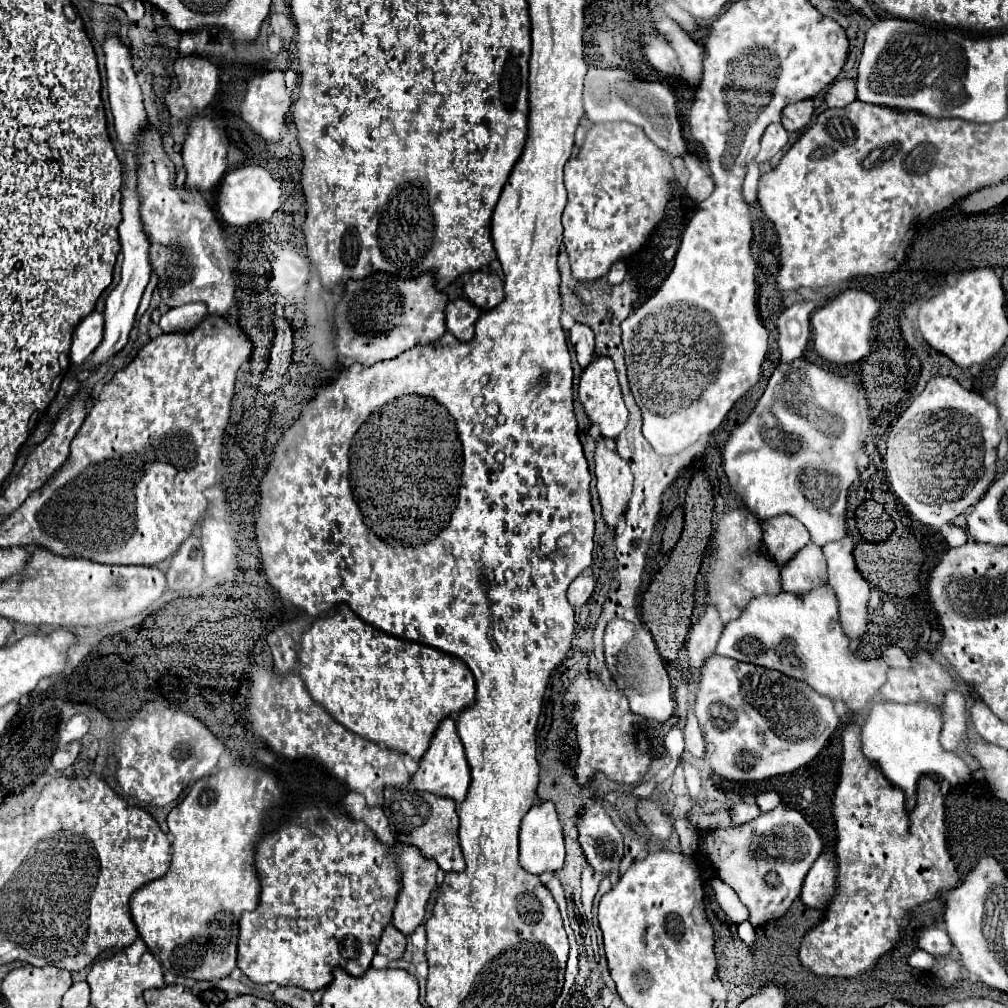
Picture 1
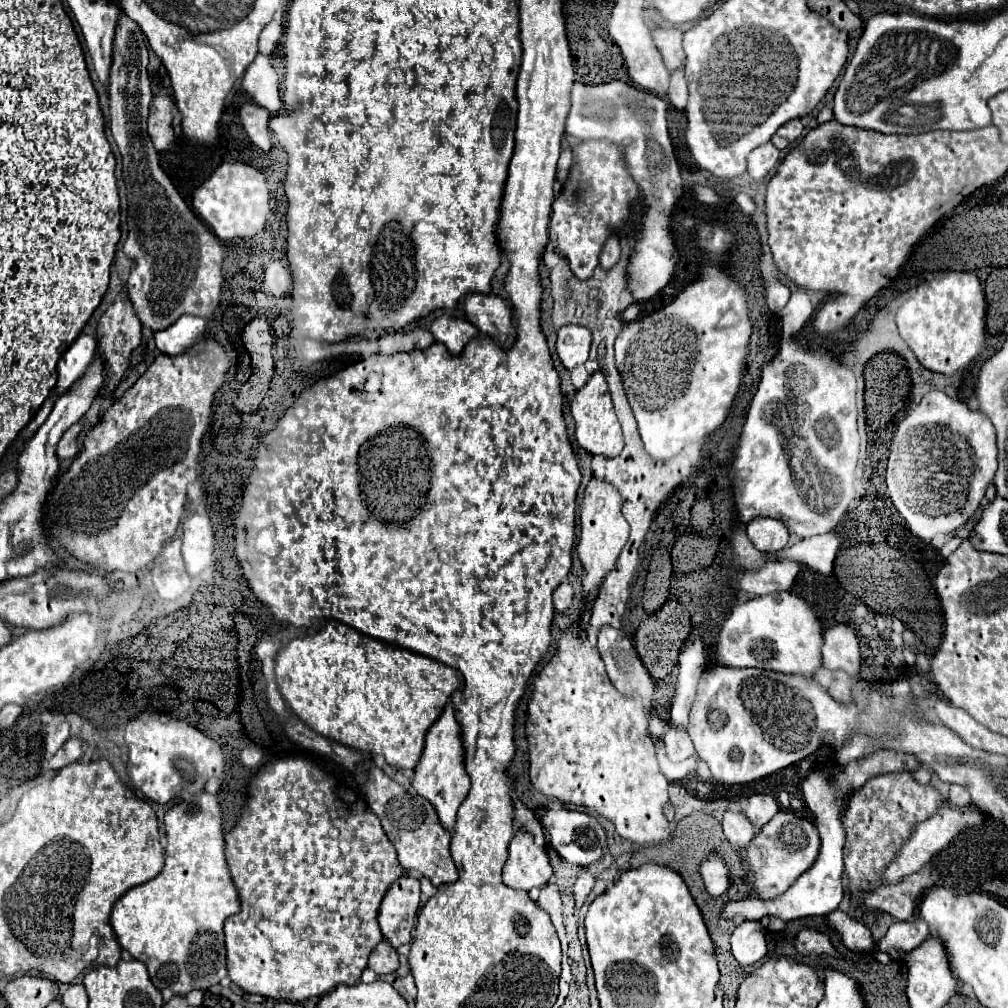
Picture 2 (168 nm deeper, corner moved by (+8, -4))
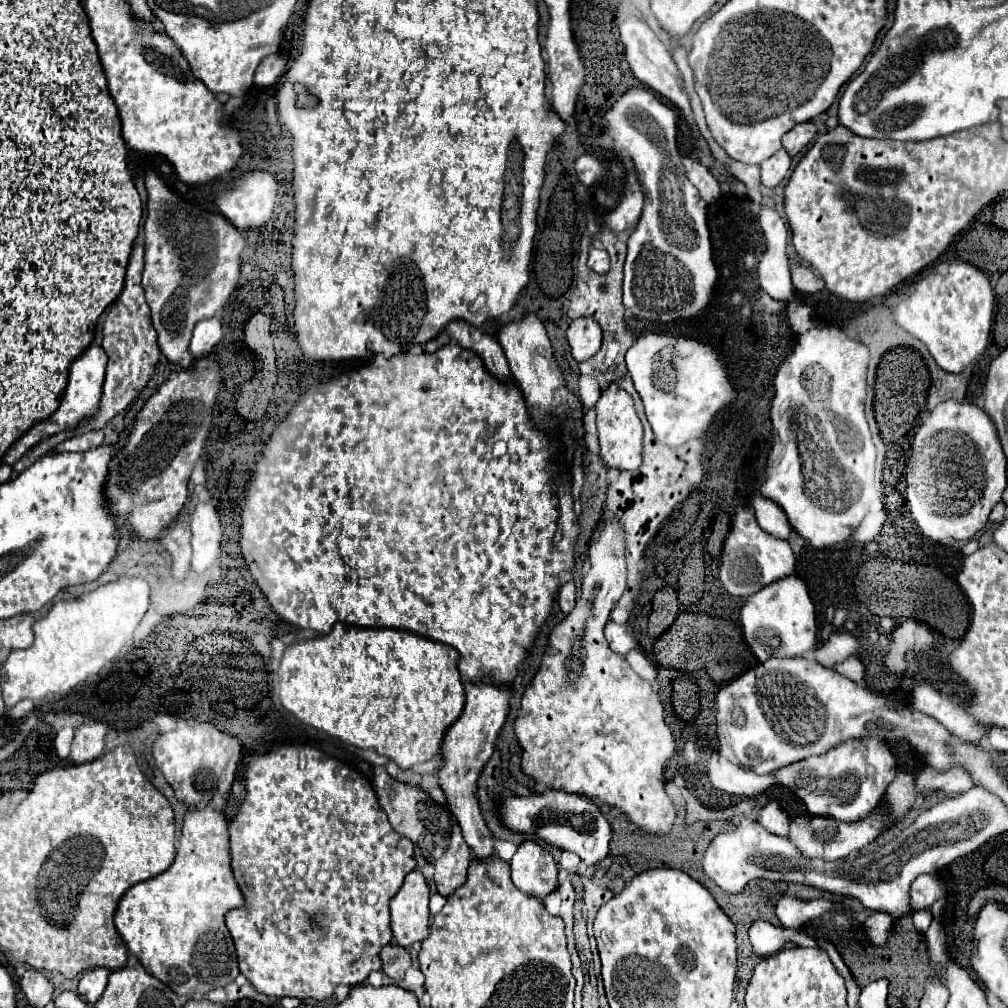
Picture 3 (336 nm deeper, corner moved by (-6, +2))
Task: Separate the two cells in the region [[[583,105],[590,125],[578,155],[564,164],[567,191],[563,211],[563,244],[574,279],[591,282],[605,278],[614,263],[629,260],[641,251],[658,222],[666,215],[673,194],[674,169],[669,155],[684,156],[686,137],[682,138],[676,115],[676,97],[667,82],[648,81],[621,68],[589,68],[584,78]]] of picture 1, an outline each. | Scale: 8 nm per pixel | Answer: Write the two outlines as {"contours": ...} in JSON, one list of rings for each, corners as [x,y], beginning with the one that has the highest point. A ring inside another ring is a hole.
{"contours":[[[[589,68],[584,78],[583,105],[586,121],[590,124],[627,121],[644,129],[649,139],[661,151],[672,156],[684,156],[686,137],[682,138],[676,115],[676,97],[667,82],[648,81],[621,68]]],[[[609,121],[588,125],[578,155],[564,164],[563,179],[567,191],[563,211],[563,244],[574,279],[591,282],[605,278],[614,263],[629,260],[641,251],[658,222],[666,215],[673,194],[674,169],[669,154],[661,151],[644,129],[627,121]]]]}

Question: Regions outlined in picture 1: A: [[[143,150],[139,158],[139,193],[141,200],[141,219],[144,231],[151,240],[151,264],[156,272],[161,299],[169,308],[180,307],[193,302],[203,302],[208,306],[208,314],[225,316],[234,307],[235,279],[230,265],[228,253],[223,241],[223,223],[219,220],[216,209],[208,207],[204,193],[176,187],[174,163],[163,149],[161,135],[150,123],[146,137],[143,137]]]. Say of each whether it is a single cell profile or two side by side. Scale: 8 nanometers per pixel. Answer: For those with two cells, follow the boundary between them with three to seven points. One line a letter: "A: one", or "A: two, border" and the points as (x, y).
A: one

